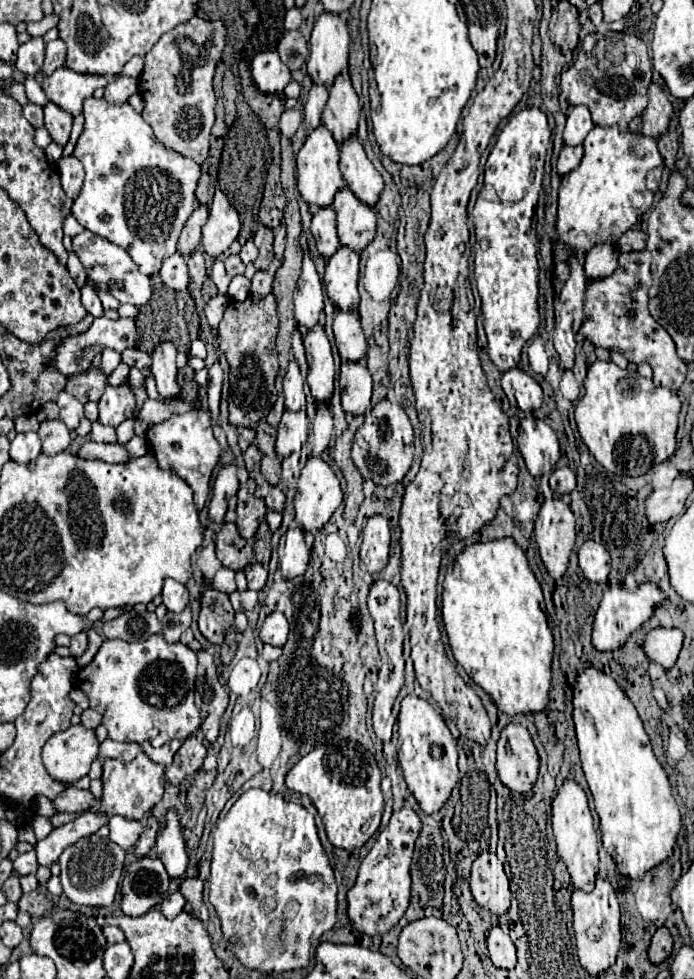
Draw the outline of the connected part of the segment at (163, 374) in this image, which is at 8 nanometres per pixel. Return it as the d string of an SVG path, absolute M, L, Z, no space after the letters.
M166 340L160 342L152 352L152 376L162 398L176 398L180 388L176 384L176 346Z

